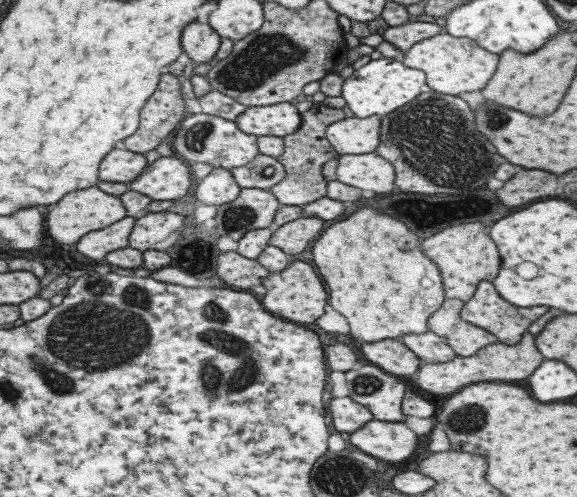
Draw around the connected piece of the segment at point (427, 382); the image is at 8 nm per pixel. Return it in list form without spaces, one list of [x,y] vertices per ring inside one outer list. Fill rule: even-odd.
[[[530,333],[522,334],[522,340],[516,344],[506,345],[500,342],[483,346],[477,354],[470,357],[456,356],[449,362],[420,362],[416,373],[412,375],[412,382],[438,396],[448,396],[454,394],[456,390],[474,384],[474,382],[512,382],[512,380],[524,380],[526,376],[532,374],[532,370],[542,362],[542,356],[534,348],[534,340]]]

